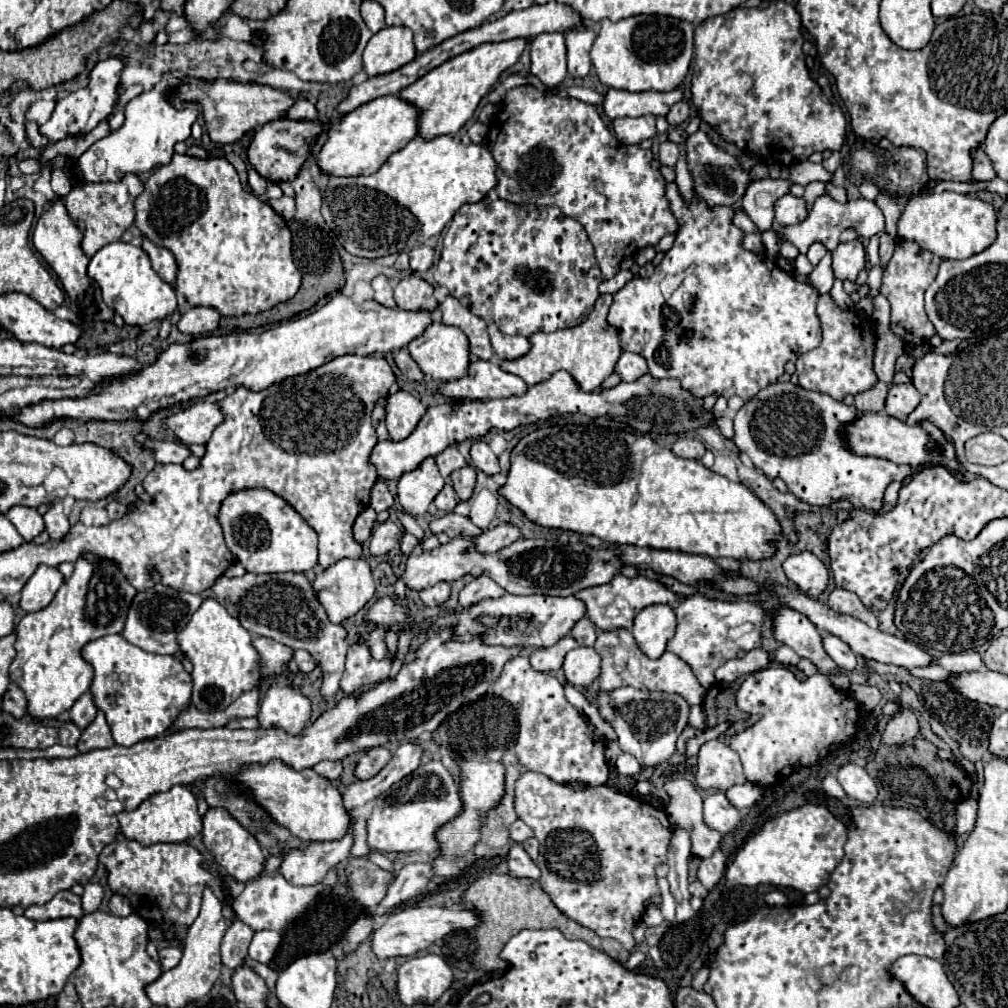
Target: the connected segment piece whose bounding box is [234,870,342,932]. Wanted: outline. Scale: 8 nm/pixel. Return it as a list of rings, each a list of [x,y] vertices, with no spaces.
[[[330,870],[326,874],[326,878],[314,886],[292,886],[290,882],[286,882],[286,878],[282,878],[282,874],[260,876],[260,878],[248,882],[244,892],[234,900],[234,912],[254,932],[260,932],[260,930],[286,932],[292,922],[296,922],[302,914],[306,914],[316,904],[316,900],[330,896],[332,890],[340,884],[342,882],[340,882],[340,876],[336,870]]]

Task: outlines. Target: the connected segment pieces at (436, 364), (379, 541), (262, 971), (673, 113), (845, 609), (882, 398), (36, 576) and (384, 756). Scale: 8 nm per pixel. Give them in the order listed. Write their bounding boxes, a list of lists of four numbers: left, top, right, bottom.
[[408,322,470,382],[368,520,402,558],[246,960,276,990],[666,102,690,126],[828,588,878,628],[854,380,888,414],[20,566,64,612],[354,746,392,780]]

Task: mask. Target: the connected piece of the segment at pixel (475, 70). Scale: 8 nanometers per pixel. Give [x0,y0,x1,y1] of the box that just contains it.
[398,38,526,140]

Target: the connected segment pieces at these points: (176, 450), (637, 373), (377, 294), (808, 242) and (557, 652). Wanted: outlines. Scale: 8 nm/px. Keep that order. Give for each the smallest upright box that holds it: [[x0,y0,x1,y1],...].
[[134,430,190,464],[616,352,646,382],[372,276,396,306],[776,196,884,254],[530,636,576,672]]

